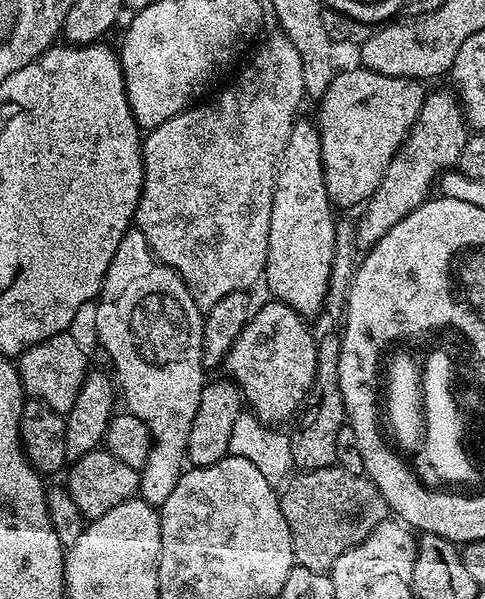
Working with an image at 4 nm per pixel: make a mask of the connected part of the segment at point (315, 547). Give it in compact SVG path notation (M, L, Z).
M337 465L315 471L302 471L296 475L285 484L286 492L282 491L280 495L284 521L288 521L288 533L292 533L294 562L304 569L329 572L334 563L344 557L344 553L348 553L348 549L360 545L360 541L364 541L364 537L368 537L368 533L372 533L376 525L387 522L386 502L373 481L365 475L348 473Z

